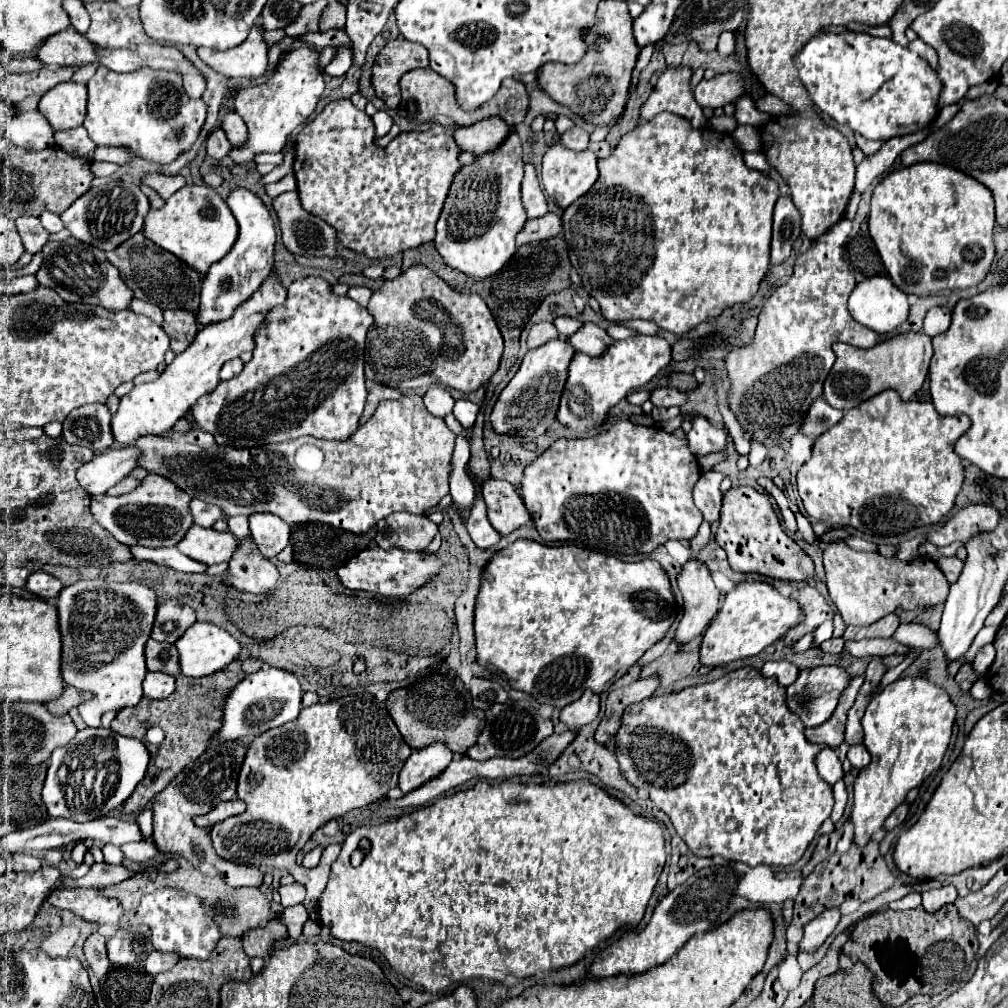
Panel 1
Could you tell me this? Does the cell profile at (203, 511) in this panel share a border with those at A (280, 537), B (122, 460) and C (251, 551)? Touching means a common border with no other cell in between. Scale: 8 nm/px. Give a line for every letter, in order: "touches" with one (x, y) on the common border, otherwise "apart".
A: apart
B: apart
C: apart

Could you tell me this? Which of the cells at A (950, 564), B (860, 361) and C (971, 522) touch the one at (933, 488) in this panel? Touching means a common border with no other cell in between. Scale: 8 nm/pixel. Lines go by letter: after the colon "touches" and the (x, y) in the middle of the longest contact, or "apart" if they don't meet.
A: apart
B: touches (878, 394)
C: touches (941, 521)

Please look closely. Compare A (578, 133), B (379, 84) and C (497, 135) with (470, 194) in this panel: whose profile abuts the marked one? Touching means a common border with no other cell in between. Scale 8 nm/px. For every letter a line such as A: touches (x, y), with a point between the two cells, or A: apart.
A: apart
B: apart
C: touches (497, 147)

